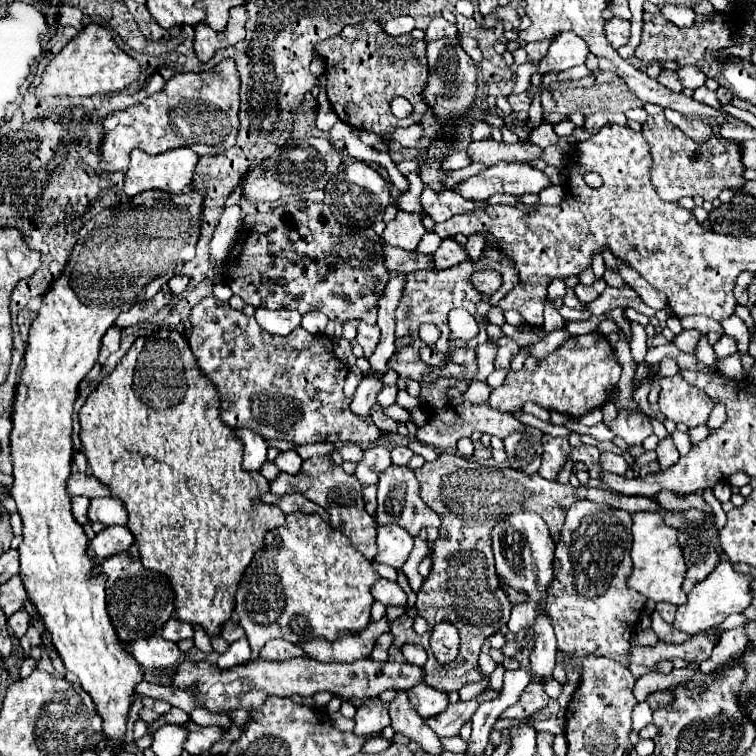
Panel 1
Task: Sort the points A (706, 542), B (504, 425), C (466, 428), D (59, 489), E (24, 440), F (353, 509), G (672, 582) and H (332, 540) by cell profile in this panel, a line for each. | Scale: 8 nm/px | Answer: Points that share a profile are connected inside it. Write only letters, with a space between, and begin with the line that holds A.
A
B C
D E
F
G
H

